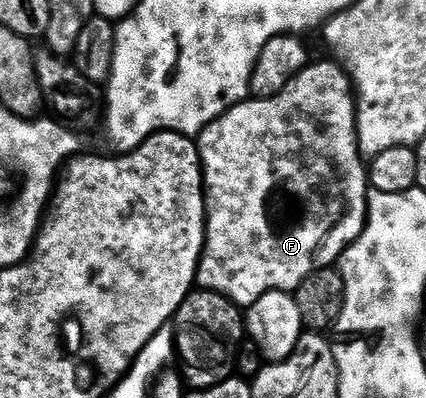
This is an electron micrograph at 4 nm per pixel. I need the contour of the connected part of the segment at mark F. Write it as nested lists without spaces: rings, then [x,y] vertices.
[[[313,60],[278,95],[258,97],[242,101],[232,109],[227,109],[217,121],[211,121],[200,134],[200,165],[204,169],[204,207],[206,224],[204,227],[204,253],[200,257],[200,266],[196,272],[196,285],[201,289],[213,289],[229,302],[247,307],[253,305],[262,295],[277,289],[283,293],[292,293],[316,269],[335,266],[344,250],[358,239],[368,220],[368,195],[370,192],[369,170],[360,151],[356,134],[356,109],[358,98],[354,92],[352,78],[348,70],[340,63]]]

